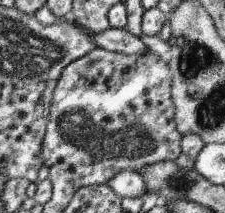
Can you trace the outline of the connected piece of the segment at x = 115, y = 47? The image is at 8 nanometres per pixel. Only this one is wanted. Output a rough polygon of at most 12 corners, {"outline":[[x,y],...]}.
{"outline":[[109,27],[93,33],[97,48],[111,53],[137,55],[148,48],[126,28]]}

